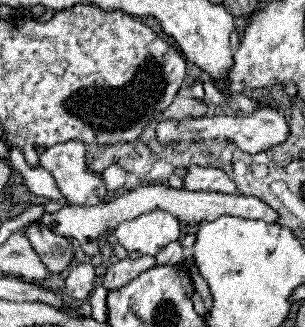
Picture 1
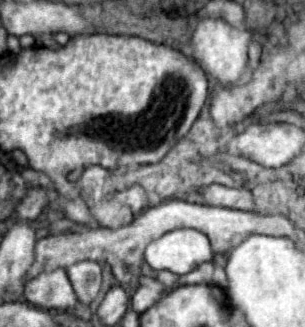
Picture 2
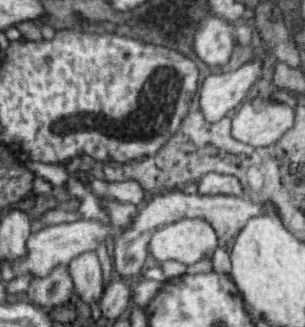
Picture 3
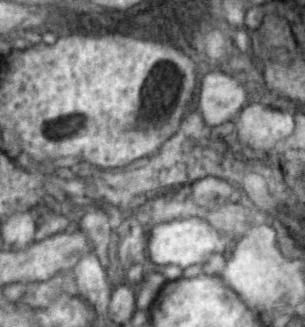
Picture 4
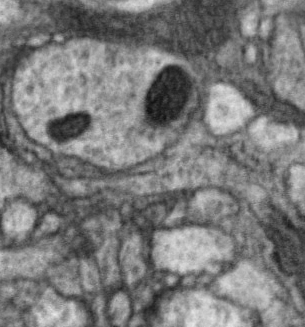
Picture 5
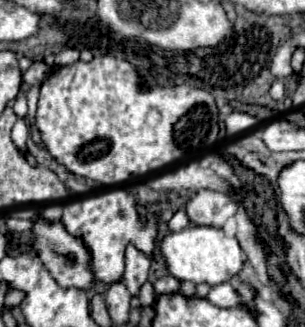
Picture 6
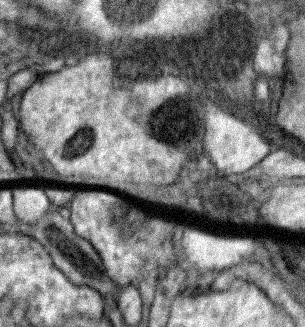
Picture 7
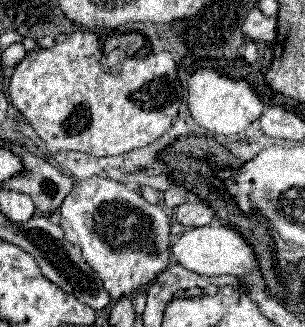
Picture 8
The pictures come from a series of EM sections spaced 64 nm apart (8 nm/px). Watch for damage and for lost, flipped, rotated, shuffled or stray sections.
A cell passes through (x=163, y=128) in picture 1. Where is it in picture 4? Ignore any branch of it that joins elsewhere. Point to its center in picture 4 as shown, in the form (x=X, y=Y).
(x=262, y=127)

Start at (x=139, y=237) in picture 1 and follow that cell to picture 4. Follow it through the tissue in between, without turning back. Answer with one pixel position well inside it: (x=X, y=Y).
(x=185, y=242)

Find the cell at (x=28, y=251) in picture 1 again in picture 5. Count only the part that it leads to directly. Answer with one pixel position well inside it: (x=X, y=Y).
(x=22, y=302)

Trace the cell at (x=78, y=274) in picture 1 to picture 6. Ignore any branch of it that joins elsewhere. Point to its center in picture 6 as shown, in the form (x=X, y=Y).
(x=118, y=299)

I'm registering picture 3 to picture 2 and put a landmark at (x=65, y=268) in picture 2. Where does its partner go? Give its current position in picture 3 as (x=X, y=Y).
(x=65, y=263)

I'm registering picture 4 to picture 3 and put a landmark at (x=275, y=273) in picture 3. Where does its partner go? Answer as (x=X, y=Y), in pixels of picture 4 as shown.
(x=274, y=276)

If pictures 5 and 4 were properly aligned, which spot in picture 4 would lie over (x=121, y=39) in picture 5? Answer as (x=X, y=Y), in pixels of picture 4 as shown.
(x=110, y=36)

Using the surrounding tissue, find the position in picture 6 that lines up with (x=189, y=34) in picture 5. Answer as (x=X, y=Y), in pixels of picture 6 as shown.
(x=221, y=71)

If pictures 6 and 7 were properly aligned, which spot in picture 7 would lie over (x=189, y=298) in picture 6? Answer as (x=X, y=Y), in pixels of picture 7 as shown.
(x=195, y=291)

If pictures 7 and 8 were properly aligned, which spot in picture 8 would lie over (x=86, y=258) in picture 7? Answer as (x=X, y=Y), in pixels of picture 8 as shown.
(x=76, y=268)

